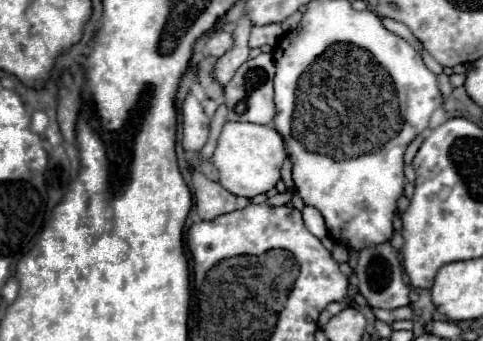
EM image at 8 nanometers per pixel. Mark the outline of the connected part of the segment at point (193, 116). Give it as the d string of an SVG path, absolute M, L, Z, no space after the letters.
M193 94L185 98L181 110L183 110L183 148L187 152L199 152L209 136L209 118Z

